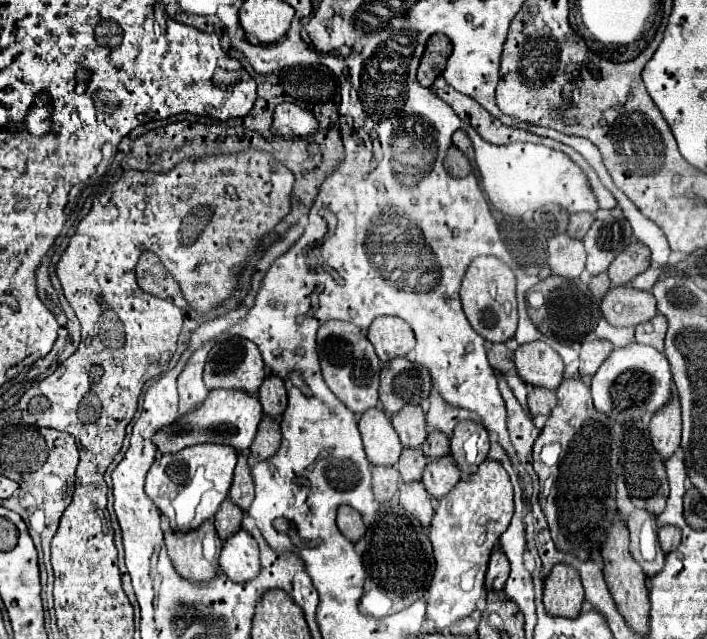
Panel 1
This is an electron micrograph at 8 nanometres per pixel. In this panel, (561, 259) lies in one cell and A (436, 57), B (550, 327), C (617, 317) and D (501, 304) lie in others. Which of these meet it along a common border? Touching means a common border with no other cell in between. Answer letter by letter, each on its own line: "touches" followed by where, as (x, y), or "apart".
A: apart
B: touches (565, 277)
C: apart
D: apart

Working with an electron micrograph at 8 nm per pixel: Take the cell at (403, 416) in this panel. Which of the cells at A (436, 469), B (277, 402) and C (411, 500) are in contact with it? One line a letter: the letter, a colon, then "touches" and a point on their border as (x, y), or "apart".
A: apart
B: apart
C: apart

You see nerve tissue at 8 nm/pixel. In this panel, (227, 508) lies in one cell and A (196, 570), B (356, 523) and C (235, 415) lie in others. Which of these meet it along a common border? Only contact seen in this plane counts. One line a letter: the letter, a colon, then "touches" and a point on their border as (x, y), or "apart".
A: touches (216, 531)
B: apart
C: apart

